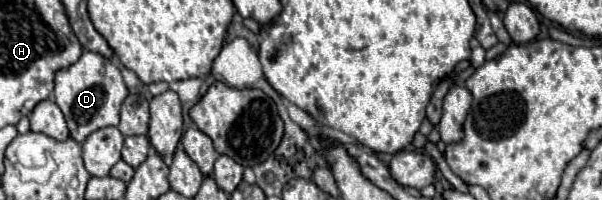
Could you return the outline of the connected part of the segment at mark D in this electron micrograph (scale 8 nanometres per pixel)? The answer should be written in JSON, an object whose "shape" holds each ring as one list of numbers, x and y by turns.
{"shape":[[85,51,77,63,55,75,55,103,63,111,71,137,77,143,83,143,97,129,119,125,119,109,127,93,119,67,93,51]]}

